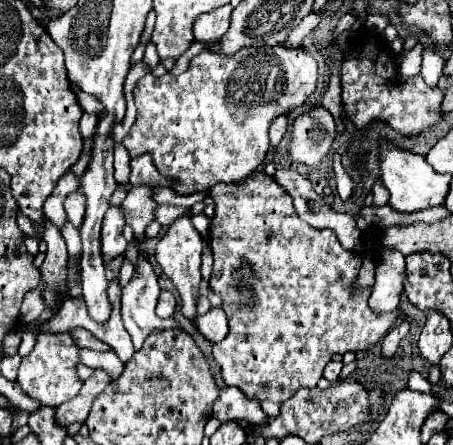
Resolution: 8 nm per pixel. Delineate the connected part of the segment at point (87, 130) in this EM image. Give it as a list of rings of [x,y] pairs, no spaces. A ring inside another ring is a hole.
[[[84,113],[79,121],[79,131],[83,138],[88,138],[94,134],[97,126],[97,117],[92,114]]]

